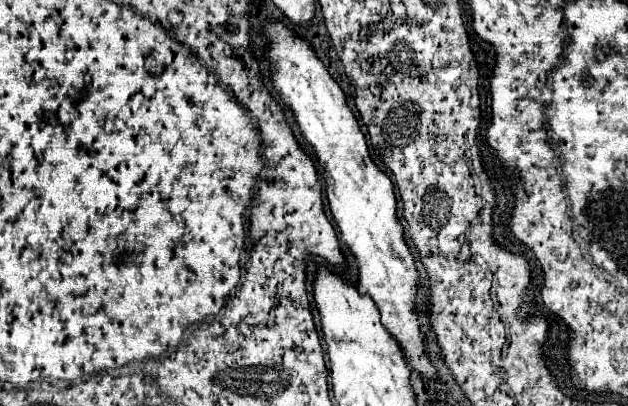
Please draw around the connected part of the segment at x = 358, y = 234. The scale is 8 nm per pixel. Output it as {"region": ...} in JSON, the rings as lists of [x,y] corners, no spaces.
{"region":[[[269,23],[265,33],[271,41],[267,55],[271,59],[273,85],[281,93],[283,103],[293,111],[303,137],[315,149],[325,179],[331,215],[345,245],[359,263],[357,289],[375,301],[381,313],[381,325],[401,345],[411,369],[423,381],[435,383],[439,373],[429,359],[425,333],[421,331],[417,317],[415,297],[419,293],[419,271],[405,241],[405,229],[397,217],[393,181],[375,165],[341,87],[329,75],[327,67],[317,59],[313,47],[299,35],[291,33],[283,23]]]}

